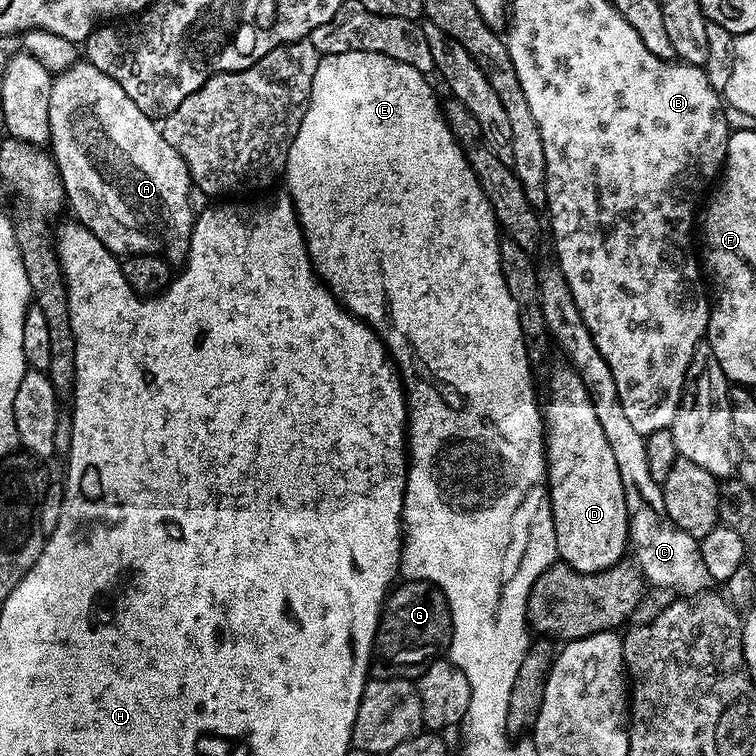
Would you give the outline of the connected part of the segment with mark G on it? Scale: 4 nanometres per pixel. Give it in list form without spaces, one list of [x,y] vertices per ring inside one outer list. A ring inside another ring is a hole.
[[[404,580],[389,591],[380,615],[370,672],[378,680],[412,680],[447,653],[452,611],[442,589],[425,580]]]

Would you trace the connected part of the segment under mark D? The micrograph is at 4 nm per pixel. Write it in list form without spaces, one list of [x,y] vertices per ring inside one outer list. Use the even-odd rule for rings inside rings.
[[[571,366],[556,368],[548,380],[548,401],[542,404],[542,419],[544,421],[544,450],[548,462],[548,500],[552,504],[552,517],[554,518],[554,534],[556,535],[556,554],[563,563],[569,564],[579,572],[604,572],[607,568],[621,563],[625,559],[624,551],[630,548],[628,535],[628,507],[626,494],[622,490],[622,474],[618,474],[618,465],[614,463],[614,454],[610,451],[610,442],[606,442],[606,434],[602,434],[602,425],[594,415],[594,406],[590,402],[590,394],[586,394],[586,386],[582,386],[582,378]]]

